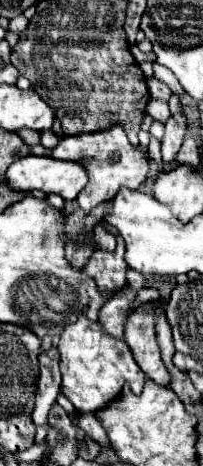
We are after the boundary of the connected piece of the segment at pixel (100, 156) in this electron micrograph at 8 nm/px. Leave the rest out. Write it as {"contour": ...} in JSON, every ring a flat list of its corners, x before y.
{"contour":[[120,125,110,127,102,133,64,137,52,149,52,159,78,161,84,165,84,169,88,173,88,183,76,197,76,201,84,213,90,213,90,209,94,209,102,201,110,201,112,195,116,195,116,191,120,191,122,187,136,191,146,181,146,175,148,175,148,157,142,153,140,147,130,145,130,141,126,139,126,133]]}

